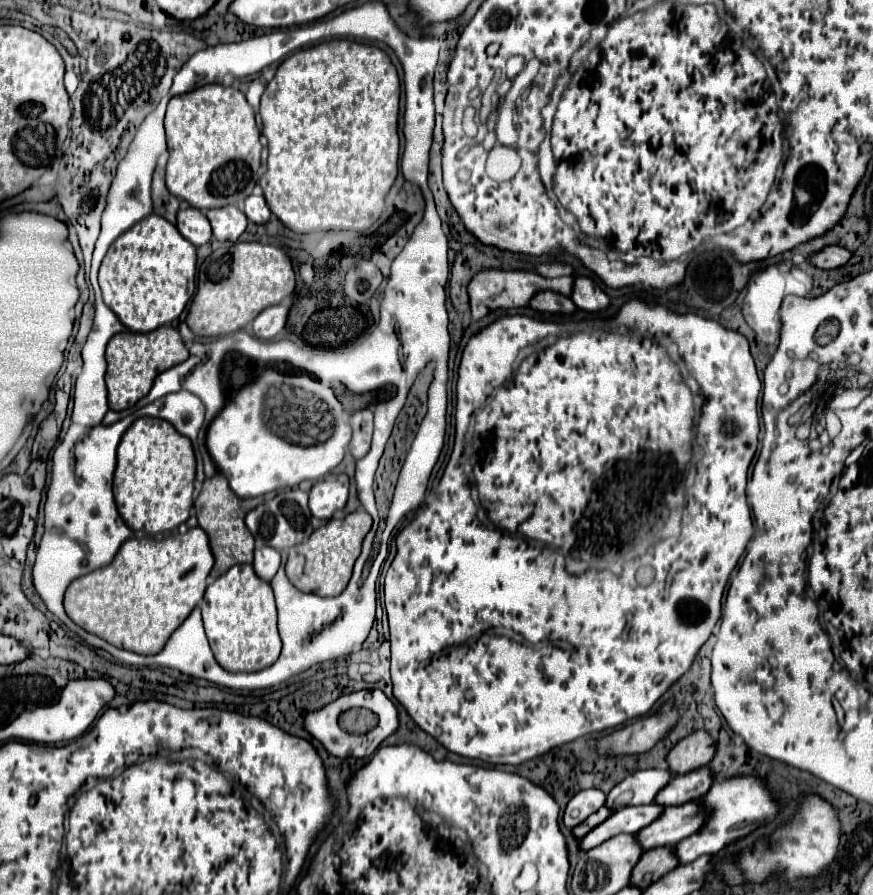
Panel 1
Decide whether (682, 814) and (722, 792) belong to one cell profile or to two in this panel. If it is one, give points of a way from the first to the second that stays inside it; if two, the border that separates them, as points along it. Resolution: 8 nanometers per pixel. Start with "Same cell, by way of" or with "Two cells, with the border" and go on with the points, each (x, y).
Two cells, with the border (674, 848), (679, 841), (690, 837), (693, 833), (697, 833), (704, 825), (706, 811), (700, 806), (700, 800)

